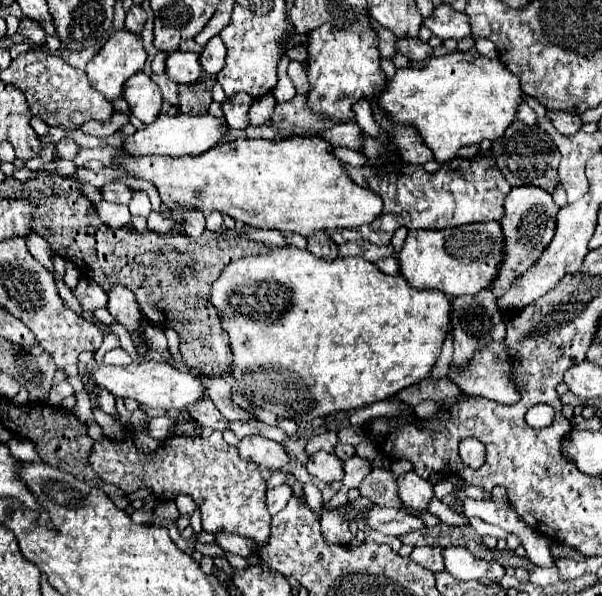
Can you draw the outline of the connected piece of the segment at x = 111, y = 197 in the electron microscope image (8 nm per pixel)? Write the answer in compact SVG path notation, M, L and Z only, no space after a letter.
M107 183L107 185L103 185L101 191L103 191L105 201L123 203L123 205L127 205L131 201L131 195L133 195L133 191L123 183Z

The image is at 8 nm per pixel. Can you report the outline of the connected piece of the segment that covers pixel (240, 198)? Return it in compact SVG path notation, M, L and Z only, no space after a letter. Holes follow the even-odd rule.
M293 135L293 137L285 137L285 139L275 139L275 141L269 141L269 139L229 139L221 145L215 145L211 151L205 151L203 155L185 155L185 157L121 157L117 159L121 163L123 169L127 169L133 177L141 177L149 183L153 183L161 195L161 199L175 211L179 211L179 207L199 207L205 215L209 215L211 211L219 211L219 213L227 213L231 215L235 221L241 221L245 225L251 225L251 227L259 227L259 229L281 229L281 231L289 231L289 233L301 233L301 235L309 235L317 229L337 229L337 227L359 227L359 225L365 225L365 223L371 223L379 211L383 209L383 199L379 199L379 195L375 195L375 191L367 191L365 187L359 187L357 183L351 183L351 179L347 179L347 171L345 171L345 163L335 157L333 153L333 147L329 141L321 139L321 137L299 137L299 135ZM197 191L203 193L201 199L197 199Z

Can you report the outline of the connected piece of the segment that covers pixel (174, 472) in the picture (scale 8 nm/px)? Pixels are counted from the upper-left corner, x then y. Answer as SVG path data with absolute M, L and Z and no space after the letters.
M127 431L125 441L115 443L111 439L95 441L89 457L97 475L123 489L135 493L145 487L159 499L175 499L179 493L187 493L195 499L203 515L203 529L207 533L235 533L255 541L259 553L271 533L271 515L265 507L265 479L255 463L239 457L237 447L223 441L221 431L213 431L207 439L173 435L165 441L157 441L147 431Z

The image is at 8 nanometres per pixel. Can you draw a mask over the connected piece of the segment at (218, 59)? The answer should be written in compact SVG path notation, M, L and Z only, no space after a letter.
M215 35L215 37L209 39L209 43L205 45L205 49L201 53L201 65L203 65L205 73L215 75L215 73L219 73L223 69L225 55L227 55L225 51L227 49L223 47L223 41L219 39L219 35Z

